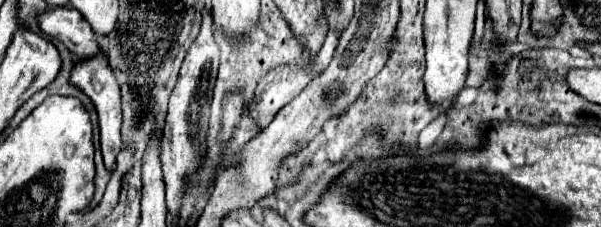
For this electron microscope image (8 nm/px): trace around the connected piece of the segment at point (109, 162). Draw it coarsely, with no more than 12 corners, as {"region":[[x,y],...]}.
{"region":[[102,53],[74,59],[70,85],[98,113],[106,169],[122,149],[120,87]]}

